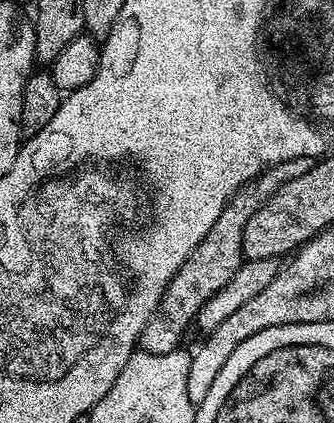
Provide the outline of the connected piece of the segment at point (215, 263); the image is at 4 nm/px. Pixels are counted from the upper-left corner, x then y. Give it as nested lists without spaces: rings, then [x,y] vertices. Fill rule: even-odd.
[[[298,158],[270,166],[255,179],[253,184],[244,186],[238,194],[232,196],[226,208],[221,212],[221,216],[217,216],[217,224],[213,224],[209,236],[205,236],[205,240],[201,240],[201,244],[197,244],[197,248],[193,248],[193,252],[185,260],[185,264],[181,264],[181,268],[167,285],[167,291],[163,294],[163,303],[159,305],[139,338],[139,346],[142,349],[154,354],[164,354],[180,349],[182,342],[179,341],[182,340],[183,333],[189,328],[192,329],[195,317],[201,312],[205,300],[209,300],[217,292],[221,292],[221,288],[225,288],[225,284],[229,284],[229,280],[233,280],[233,272],[237,272],[237,268],[244,262],[243,233],[245,224],[252,212],[259,207],[261,199],[273,196],[273,192],[277,192],[277,188],[281,188],[289,180],[307,174],[311,171],[312,165],[312,159]]]

